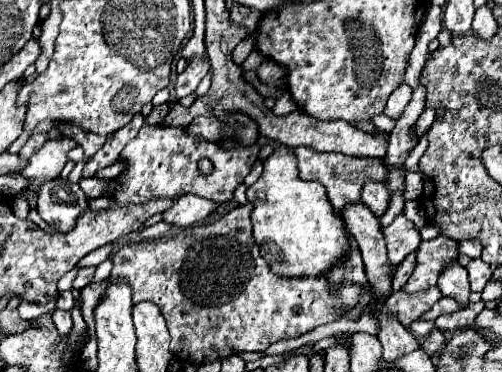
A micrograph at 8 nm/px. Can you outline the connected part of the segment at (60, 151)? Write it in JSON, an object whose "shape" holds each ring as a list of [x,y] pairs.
{"shape":[[[55,139],[55,141],[47,141],[29,161],[27,167],[21,171],[21,175],[29,181],[29,189],[37,191],[43,181],[51,181],[57,179],[59,173],[63,171],[65,163],[67,163],[67,151],[71,147],[75,147],[77,143],[73,139]]]}

